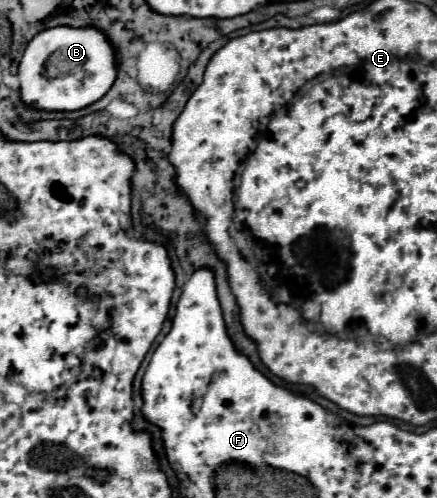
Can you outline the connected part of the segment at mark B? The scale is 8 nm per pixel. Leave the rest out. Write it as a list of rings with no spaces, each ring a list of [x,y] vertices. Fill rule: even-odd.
[[[68,26],[50,28],[28,42],[18,66],[18,80],[20,100],[28,108],[48,112],[80,110],[100,100],[114,84],[114,50],[110,50],[110,42],[106,42],[98,30]]]

